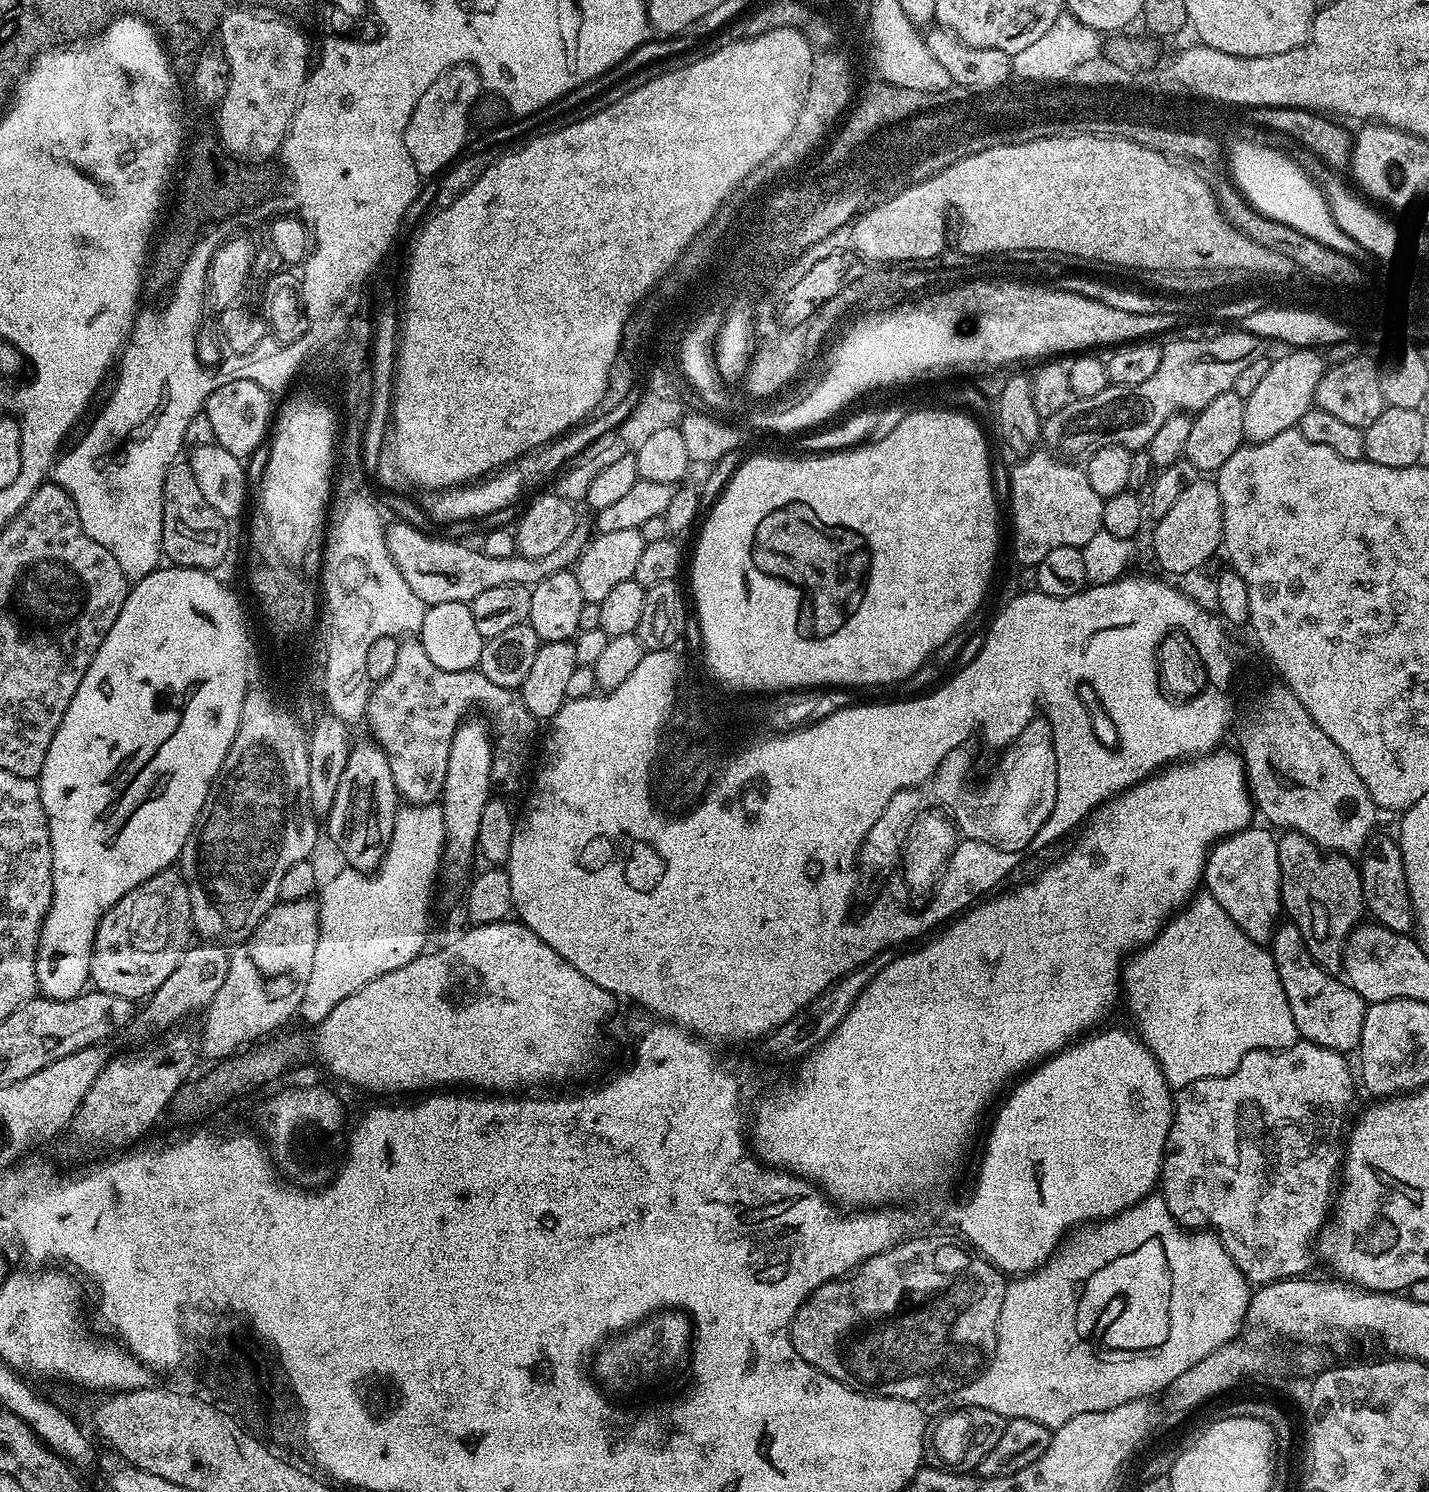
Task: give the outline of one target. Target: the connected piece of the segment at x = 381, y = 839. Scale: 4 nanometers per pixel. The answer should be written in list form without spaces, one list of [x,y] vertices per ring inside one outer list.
[[[371,738],[355,741],[350,750],[350,758],[346,762],[346,770],[342,772],[342,782],[338,784],[338,794],[334,796],[334,806],[326,814],[326,836],[336,843],[338,851],[344,855],[343,863],[357,872],[374,872],[386,854],[388,844],[394,834],[394,822],[398,811],[398,793],[394,786],[394,774],[390,774],[390,762],[379,744]]]

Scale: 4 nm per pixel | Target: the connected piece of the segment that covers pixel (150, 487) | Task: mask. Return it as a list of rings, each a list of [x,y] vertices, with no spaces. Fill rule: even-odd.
[[[132,326],[132,334],[118,360],[118,371],[115,373],[117,384],[112,397],[93,418],[88,433],[57,459],[50,473],[51,479],[72,495],[82,530],[94,538],[94,542],[106,546],[106,550],[114,554],[114,562],[118,562],[130,582],[141,580],[161,563],[164,551],[162,486],[166,470],[179,457],[176,455],[180,448],[185,447],[186,426],[201,415],[204,400],[211,394],[208,376],[201,375],[205,366],[200,364],[198,358],[192,360],[192,345],[197,342],[197,337],[144,336],[144,332],[152,332],[152,328]]]

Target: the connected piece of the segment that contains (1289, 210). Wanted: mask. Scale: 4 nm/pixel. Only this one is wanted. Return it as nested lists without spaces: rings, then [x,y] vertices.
[[[1237,143],[1232,148],[1232,162],[1238,182],[1248,192],[1249,203],[1254,209],[1344,256],[1357,255],[1357,244],[1335,224],[1319,187],[1292,159],[1276,150],[1246,150],[1246,143]]]

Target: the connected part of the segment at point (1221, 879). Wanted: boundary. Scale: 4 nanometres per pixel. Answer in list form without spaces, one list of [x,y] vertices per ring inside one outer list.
[[[1256,827],[1244,828],[1241,832],[1236,832],[1212,845],[1212,849],[1208,851],[1208,861],[1204,863],[1203,883],[1206,885],[1206,890],[1218,902],[1218,906],[1222,906],[1222,910],[1226,910],[1226,914],[1230,914],[1234,922],[1238,922],[1246,938],[1250,938],[1255,944],[1267,945],[1276,932],[1277,923],[1282,916],[1278,840],[1275,835],[1272,837],[1274,832],[1271,827]]]

